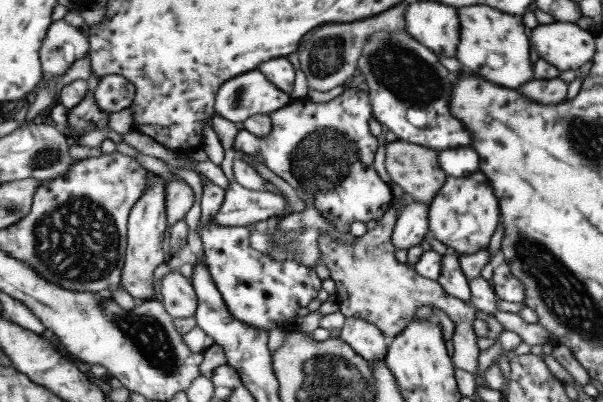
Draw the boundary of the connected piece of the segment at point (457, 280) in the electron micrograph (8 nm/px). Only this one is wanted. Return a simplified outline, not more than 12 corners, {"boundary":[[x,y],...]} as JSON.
{"boundary":[[441,255],[437,283],[445,293],[471,303],[459,257]]}

